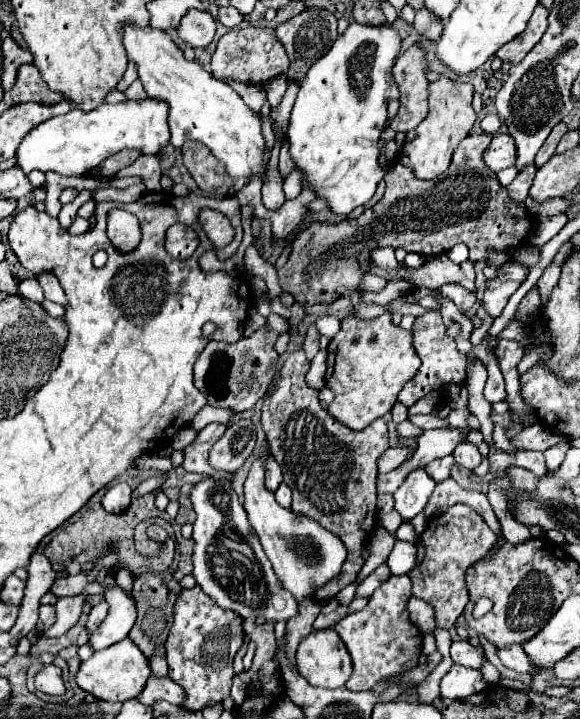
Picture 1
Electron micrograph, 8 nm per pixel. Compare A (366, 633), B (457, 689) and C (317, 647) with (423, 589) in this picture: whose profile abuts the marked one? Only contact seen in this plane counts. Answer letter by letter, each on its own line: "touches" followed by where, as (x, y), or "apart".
A: touches (411, 584)
B: apart
C: apart

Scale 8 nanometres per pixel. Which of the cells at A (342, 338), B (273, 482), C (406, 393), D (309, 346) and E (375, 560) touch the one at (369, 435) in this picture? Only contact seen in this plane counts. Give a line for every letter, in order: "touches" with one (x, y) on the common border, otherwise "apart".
A: touches (345, 424)
B: touches (278, 464)
C: apart
D: touches (305, 355)
E: touches (371, 532)

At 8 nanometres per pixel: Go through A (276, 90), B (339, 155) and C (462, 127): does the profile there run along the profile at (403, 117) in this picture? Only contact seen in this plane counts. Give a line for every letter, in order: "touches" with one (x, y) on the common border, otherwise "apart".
A: apart
B: touches (394, 77)
C: touches (427, 111)

